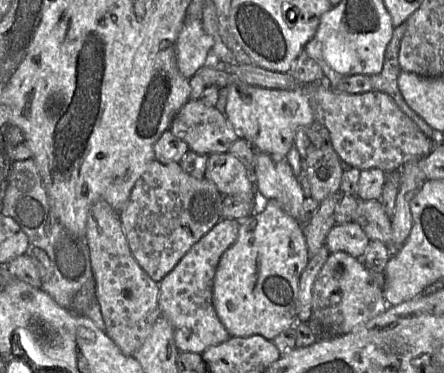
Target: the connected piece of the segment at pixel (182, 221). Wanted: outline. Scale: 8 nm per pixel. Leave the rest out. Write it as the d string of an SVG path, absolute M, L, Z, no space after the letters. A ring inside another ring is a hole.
M154 159L148 165L120 212L120 220L135 260L153 281L160 283L192 246L222 219L223 197L213 182L206 178L192 177L178 162L161 163Z

